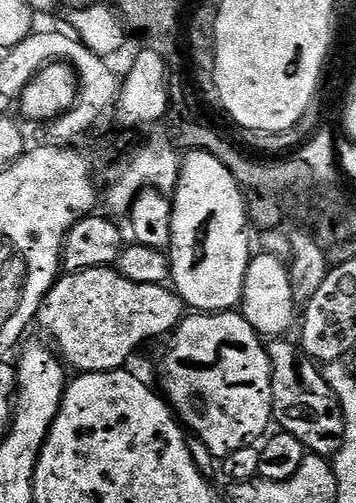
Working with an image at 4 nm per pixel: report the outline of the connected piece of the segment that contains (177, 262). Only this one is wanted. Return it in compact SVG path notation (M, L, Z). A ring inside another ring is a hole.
M195 150L184 155L171 201L173 219L167 253L177 295L193 312L220 314L240 307L251 257L251 223L243 188L215 156Z

